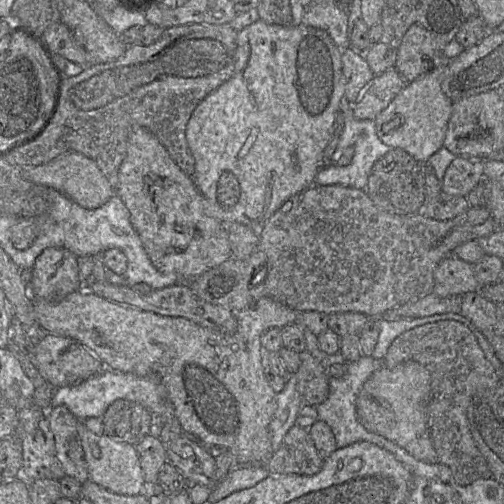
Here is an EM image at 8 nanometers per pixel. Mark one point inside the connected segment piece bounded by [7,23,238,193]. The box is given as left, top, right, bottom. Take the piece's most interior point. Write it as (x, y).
(157, 86)

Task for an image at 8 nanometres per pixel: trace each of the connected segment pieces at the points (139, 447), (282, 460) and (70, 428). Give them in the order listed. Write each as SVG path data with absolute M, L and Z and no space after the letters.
M153 431L134 444L145 482L152 484L163 464L167 462L165 447Z
M295 424L285 435L279 449L267 461L266 468L272 475L313 476L320 472L324 462L308 429Z
M56 406L47 411L47 420L54 436L57 461L66 476L75 478L82 485L89 479L89 474L77 431L78 419L67 407Z

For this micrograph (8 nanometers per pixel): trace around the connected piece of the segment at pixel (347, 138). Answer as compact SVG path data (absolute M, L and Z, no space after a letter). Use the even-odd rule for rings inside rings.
M345 104L342 107L344 114L344 128L340 135L337 147L332 156L332 164L321 168L316 177L317 185L332 186L343 185L356 189L365 189L371 169L375 162L391 151L391 146L385 145L378 137L376 132L375 120L357 120L353 115L352 105ZM346 148L354 148L354 156L350 164L346 166L335 166Z

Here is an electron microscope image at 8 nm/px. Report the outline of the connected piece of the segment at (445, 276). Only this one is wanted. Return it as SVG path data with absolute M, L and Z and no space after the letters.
M453 253L444 258L434 271L433 292L439 297L463 295L480 288L474 266Z

